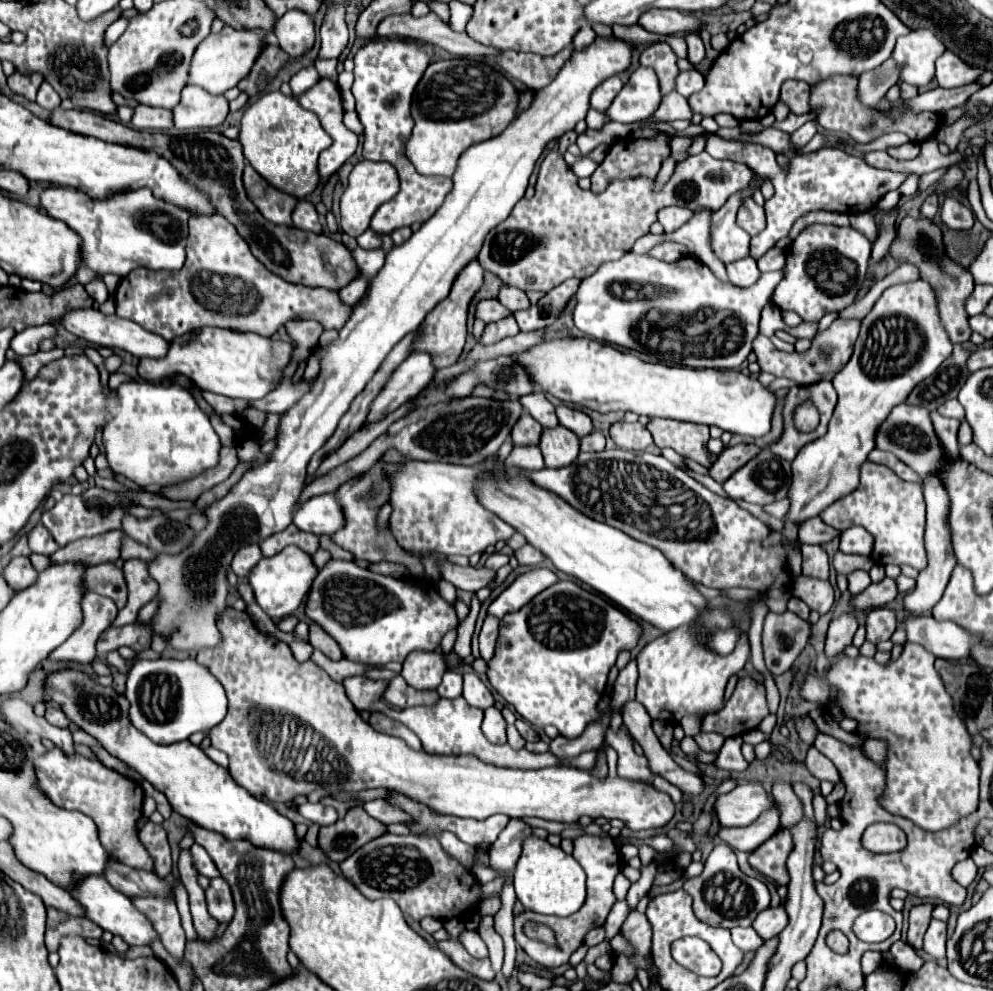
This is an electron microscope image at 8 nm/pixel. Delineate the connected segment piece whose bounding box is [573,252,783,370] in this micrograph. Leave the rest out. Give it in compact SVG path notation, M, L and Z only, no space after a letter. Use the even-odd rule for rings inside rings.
M627 252L615 262L601 264L595 274L587 276L577 292L577 306L575 306L575 326L587 334L589 338L595 338L599 342L617 344L623 348L631 348L637 352L645 352L649 356L659 358L665 364L671 366L691 366L691 368L739 368L747 356L753 352L753 340L759 334L759 316L763 306L771 300L771 294L779 280L783 278L781 272L767 272L761 274L761 278L751 288L739 288L729 282L717 280L717 276L709 270L707 264L683 256L677 262L661 262L657 258L651 258L647 254L639 256L633 252ZM651 284L653 288L659 288L651 298L641 298L641 288ZM703 308L711 308L715 312L727 312L735 320L743 324L743 338L735 348L729 346L711 346L703 348L701 344L693 344L693 348L687 344L685 348L663 348L665 336L661 320L665 316L691 316Z

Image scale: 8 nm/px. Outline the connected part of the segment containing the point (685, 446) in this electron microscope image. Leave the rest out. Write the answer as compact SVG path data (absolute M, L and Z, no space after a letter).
M653 418L647 426L653 436L653 442L659 448L673 448L685 458L691 458L699 464L711 466L717 456L707 450L709 442L709 426L693 424L693 422L679 422L679 420L663 420Z

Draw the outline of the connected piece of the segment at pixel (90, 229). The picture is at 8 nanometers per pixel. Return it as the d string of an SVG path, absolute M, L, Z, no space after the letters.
M49 186L39 194L47 216L63 220L81 238L79 258L97 274L127 276L137 266L151 270L179 270L185 262L185 240L189 210L153 196L149 188L111 194L105 200L93 200L77 188Z

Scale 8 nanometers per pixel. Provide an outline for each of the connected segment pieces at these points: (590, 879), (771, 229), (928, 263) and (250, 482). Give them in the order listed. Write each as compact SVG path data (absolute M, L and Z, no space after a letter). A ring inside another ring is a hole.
M581 836L575 840L575 850L573 850L573 858L585 868L585 874L587 874L587 900L583 904L583 908L579 908L579 912L567 916L567 918L559 918L559 916L539 916L535 912L529 912L529 910L523 910L521 914L515 914L513 916L513 926L515 926L515 942L541 966L545 968L555 968L555 966L561 966L561 964L567 964L569 962L569 956L583 944L583 938L585 934L591 930L591 928L597 928L597 926L603 926L611 906L615 904L615 894L613 894L613 880L617 876L617 872L621 870L621 852L619 848L613 844L611 838L599 838L599 836ZM527 920L533 920L533 922L541 922L541 924L547 924L553 928L553 932L557 934L557 946L549 946L549 944L543 944L543 942L537 942L537 940L531 940L523 934L523 924Z
M709 136L705 152L713 158L729 158L735 162L747 164L755 174L765 174L771 178L775 193L771 200L764 204L766 227L759 236L751 238L749 254L751 258L761 258L769 248L775 246L779 238L785 238L793 226L793 222L809 210L829 210L843 214L861 214L873 210L883 194L899 188L911 174L909 172L893 172L869 166L863 158L849 154L839 146L825 146L817 152L795 156L791 160L791 170L785 174L775 160L775 152L763 144L747 142L731 142L719 136Z
M911 216L903 218L899 228L897 228L897 236L895 236L889 252L891 252L891 256L895 256L897 262L911 262L911 264L915 264L919 268L921 278L927 280L937 292L941 320L943 320L943 326L945 326L951 342L953 344L967 342L971 338L973 330L969 326L969 316L965 312L965 302L967 302L967 296L971 296L975 284L973 284L971 274L967 272L967 268L959 266L957 262L953 262L945 254L939 226L935 226L927 218L911 218Z
M597 36L593 44L589 44L583 50L573 50L571 58L563 64L563 68L557 72L555 80L533 92L533 100L529 104L527 110L521 112L521 116L517 116L515 122L511 122L499 136L493 136L485 142L479 142L475 146L471 146L461 158L459 158L459 166L457 172L453 176L453 190L447 196L445 204L401 246L395 246L387 258L385 258L385 266L379 270L379 274L371 280L371 290L367 300L363 300L353 316L349 318L349 322L339 330L339 338L335 342L331 342L321 356L321 376L317 378L317 382L313 384L311 392L307 392L291 410L287 410L281 418L279 424L279 442L275 452L271 454L271 458L265 464L253 466L253 470L247 470L243 474L243 478L229 490L229 494L217 502L211 504L211 508L207 510L207 526L205 530L195 534L195 540L189 548L185 548L183 552L179 552L177 556L171 554L157 554L157 560L149 564L149 574L159 582L159 598L161 598L161 606L157 610L157 614L151 618L151 624L155 628L155 634L169 634L169 646L175 650L199 650L199 648L213 648L215 644L219 644L221 636L217 630L217 614L227 606L227 570L231 566L233 554L237 552L237 548L253 542L263 542L267 536L281 532L283 528L287 528L287 524L291 524L293 518L293 510L295 510L295 502L299 498L299 492L305 486L305 478L307 478L307 464L313 456L313 452L317 452L325 440L335 432L339 418L347 412L351 400L365 388L365 384L373 378L373 374L377 372L377 368L381 366L381 362L385 360L385 356L391 352L391 348L409 332L415 332L419 328L419 324L423 322L423 318L427 316L427 312L431 312L435 308L435 304L439 300L443 300L455 278L461 274L461 270L473 262L483 246L485 236L489 234L491 228L495 228L499 222L503 222L513 206L523 198L527 184L529 184L529 176L535 168L535 162L539 160L541 152L545 150L545 146L551 140L557 140L561 134L565 134L567 130L573 130L575 124L579 120L585 118L587 110L589 110L589 96L591 92L605 82L609 76L621 74L631 66L631 54L633 54L633 44L625 42L617 36Z

